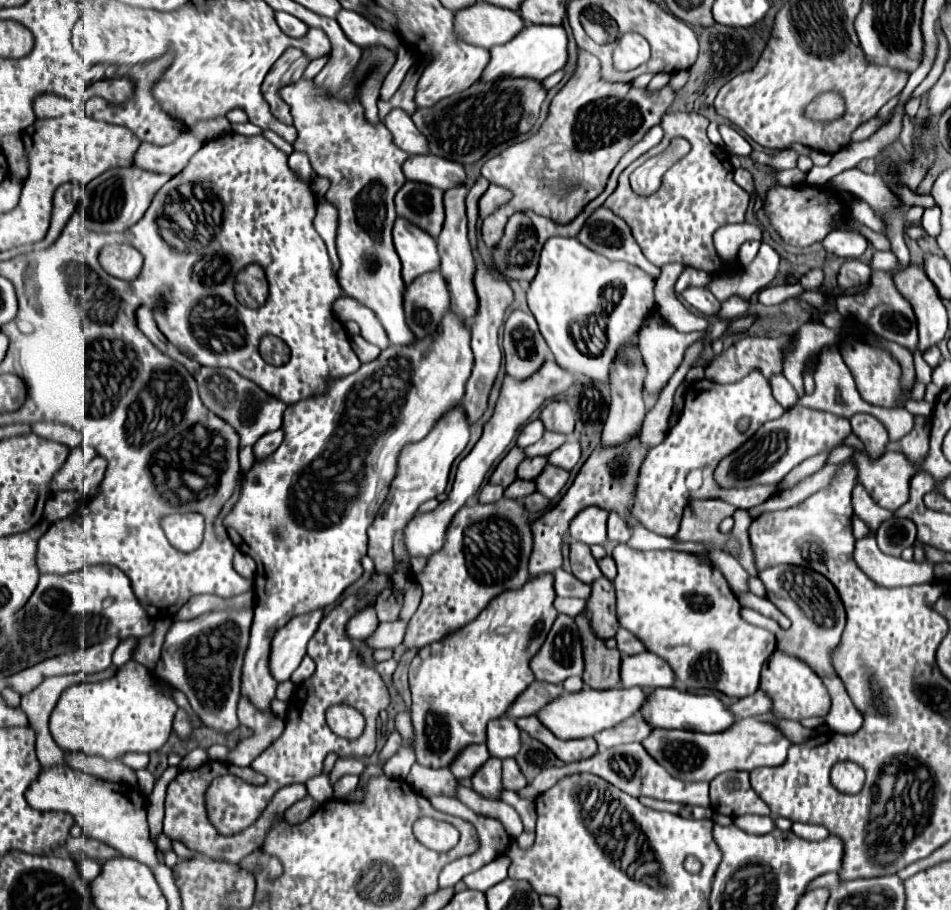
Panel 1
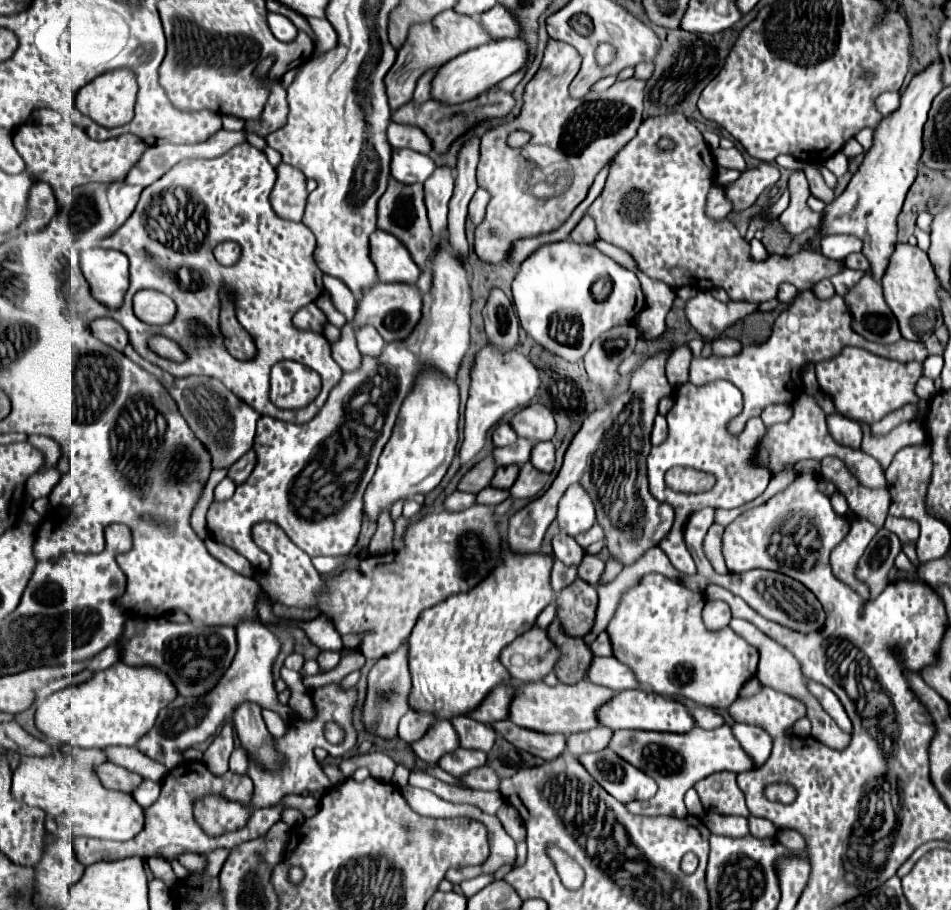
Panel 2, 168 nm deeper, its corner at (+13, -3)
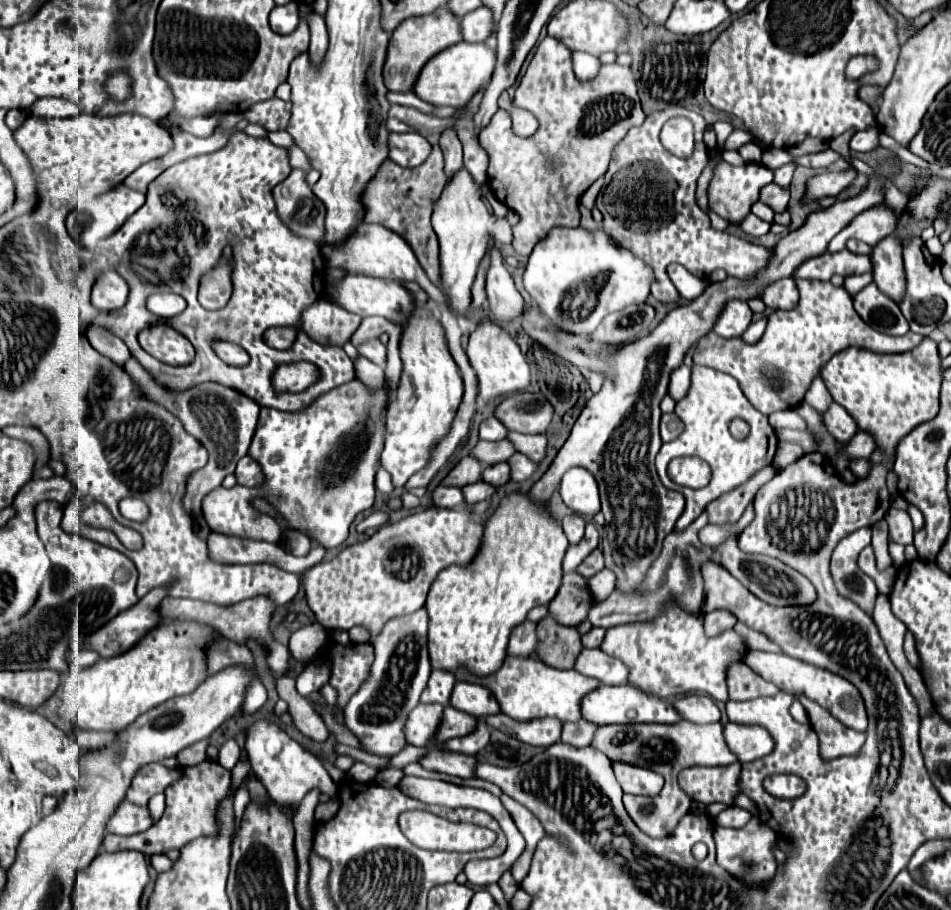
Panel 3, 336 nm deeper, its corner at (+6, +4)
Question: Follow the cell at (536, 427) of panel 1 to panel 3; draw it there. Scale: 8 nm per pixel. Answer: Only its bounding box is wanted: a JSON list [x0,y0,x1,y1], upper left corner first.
[479,417,507,441]

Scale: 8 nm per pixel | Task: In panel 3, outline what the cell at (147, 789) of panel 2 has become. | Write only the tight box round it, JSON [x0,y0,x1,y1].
[149,793,165,823]

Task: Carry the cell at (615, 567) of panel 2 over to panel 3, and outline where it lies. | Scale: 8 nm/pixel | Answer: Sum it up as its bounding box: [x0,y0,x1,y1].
[587,569,615,603]

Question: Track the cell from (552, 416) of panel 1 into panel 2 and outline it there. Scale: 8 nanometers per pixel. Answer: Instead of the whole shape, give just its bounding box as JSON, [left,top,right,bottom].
[512,404,556,442]

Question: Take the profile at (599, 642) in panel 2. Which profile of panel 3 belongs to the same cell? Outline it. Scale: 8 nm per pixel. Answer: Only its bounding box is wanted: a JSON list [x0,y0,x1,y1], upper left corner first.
[581,627,605,647]

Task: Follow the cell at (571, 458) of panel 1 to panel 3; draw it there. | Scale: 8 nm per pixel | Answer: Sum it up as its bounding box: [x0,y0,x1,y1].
[507,433,547,463]

